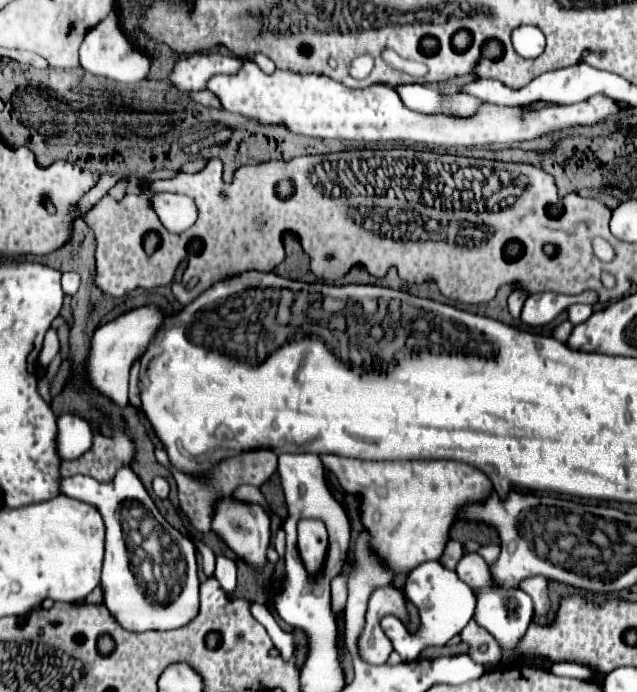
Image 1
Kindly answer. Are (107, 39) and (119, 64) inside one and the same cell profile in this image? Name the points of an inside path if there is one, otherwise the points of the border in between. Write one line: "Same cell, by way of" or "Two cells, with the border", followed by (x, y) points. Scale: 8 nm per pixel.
Same cell, by way of (118, 64)

